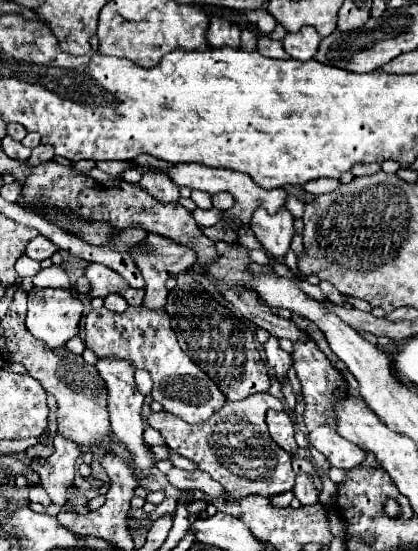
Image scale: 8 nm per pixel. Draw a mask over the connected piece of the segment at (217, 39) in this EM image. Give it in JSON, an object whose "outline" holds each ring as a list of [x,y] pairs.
{"outline":[[[213,16],[213,18],[209,18],[207,42],[213,48],[221,48],[221,46],[239,48],[239,38],[241,38],[241,30],[235,24],[229,24],[222,17]]]}

